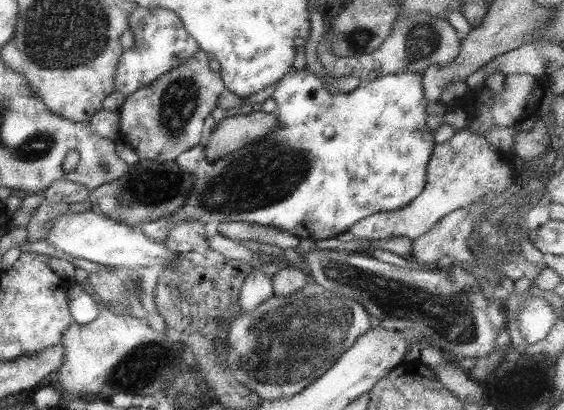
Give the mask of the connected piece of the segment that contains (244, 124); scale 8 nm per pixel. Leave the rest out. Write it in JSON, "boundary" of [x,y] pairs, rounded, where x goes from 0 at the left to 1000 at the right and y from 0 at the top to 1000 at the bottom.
{"boundary":[[[452,263],[441,278],[399,285],[383,300],[372,329],[360,339],[363,383],[371,393],[388,388],[410,368],[420,368],[456,339],[470,339],[479,320],[493,310],[489,285]]]}

